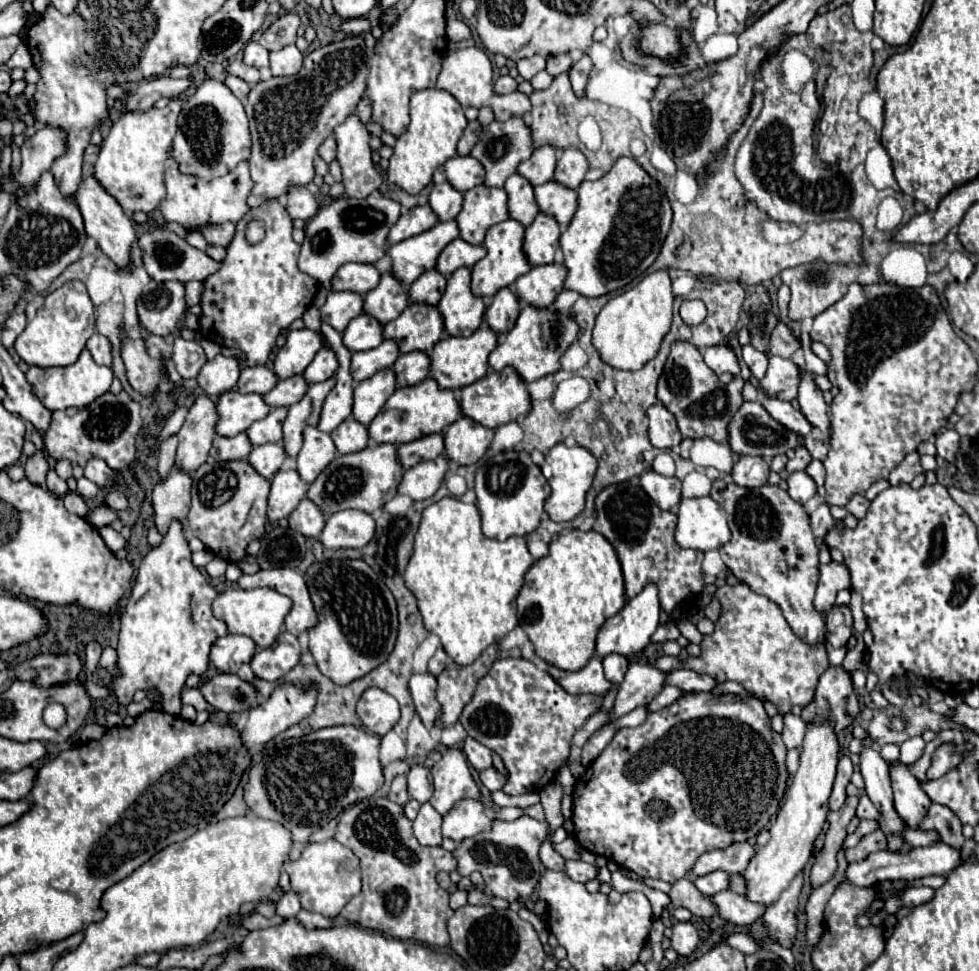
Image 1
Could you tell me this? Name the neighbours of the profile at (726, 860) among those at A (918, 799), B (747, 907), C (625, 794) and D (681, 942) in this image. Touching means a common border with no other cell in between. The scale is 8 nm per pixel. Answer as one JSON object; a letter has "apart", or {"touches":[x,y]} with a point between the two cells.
{"A":"apart","B":"apart","C":{"touches":[718,848]},"D":"apart"}

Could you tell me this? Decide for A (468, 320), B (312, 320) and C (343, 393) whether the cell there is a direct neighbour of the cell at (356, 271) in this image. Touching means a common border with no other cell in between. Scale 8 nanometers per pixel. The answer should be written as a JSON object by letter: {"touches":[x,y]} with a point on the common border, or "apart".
{"A":"apart","B":"apart","C":"apart"}

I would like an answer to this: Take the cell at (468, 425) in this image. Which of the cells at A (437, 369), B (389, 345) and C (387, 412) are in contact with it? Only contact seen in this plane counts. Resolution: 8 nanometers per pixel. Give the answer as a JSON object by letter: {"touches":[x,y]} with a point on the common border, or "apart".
{"A":"apart","B":"apart","C":{"touches":[452,422]}}

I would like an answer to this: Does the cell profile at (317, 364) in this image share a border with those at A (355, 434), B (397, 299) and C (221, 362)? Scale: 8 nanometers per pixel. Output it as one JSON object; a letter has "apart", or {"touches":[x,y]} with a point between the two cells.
{"A":"apart","B":"apart","C":"apart"}

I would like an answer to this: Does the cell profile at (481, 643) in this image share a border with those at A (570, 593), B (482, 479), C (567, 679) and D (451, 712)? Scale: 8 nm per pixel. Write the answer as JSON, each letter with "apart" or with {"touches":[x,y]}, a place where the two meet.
{"A":{"touches":[519,590]},"B":{"touches":[490,537]},"C":"apart","D":{"touches":[476,659]}}

